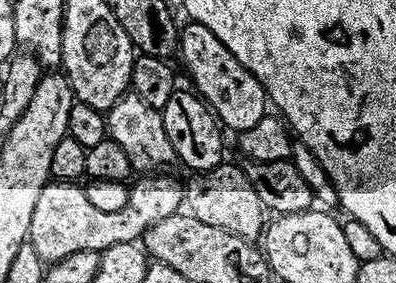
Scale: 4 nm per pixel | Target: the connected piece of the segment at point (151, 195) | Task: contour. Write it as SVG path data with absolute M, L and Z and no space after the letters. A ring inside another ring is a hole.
M147 174L139 178L135 185L130 185L129 202L121 210L112 212L97 210L78 183L65 180L49 182L41 194L37 194L37 206L33 206L27 240L48 265L67 260L81 250L102 254L109 246L117 246L117 242L138 241L149 226L161 222L161 218L176 215L184 207L184 185L167 175L171 174Z

